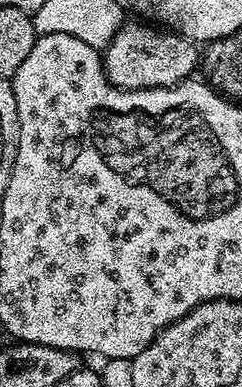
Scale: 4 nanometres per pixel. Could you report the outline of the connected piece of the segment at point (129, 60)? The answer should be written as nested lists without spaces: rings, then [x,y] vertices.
[[[150,23],[138,24],[142,25],[123,24],[104,50],[106,77],[112,84],[122,89],[151,89],[179,85],[195,76],[200,65],[200,49],[195,42]]]

